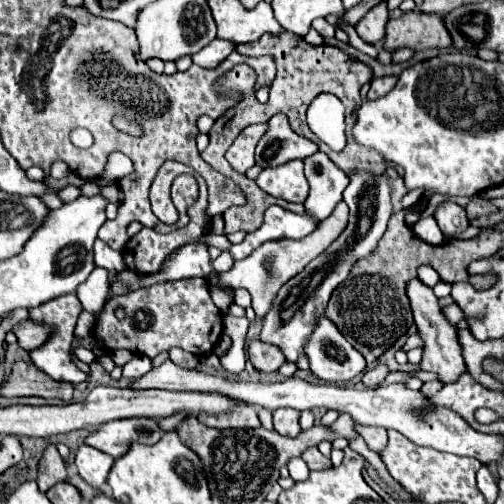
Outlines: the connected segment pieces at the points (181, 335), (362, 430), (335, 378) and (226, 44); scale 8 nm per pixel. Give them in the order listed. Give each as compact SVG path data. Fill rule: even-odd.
M206 278L170 280L170 282L160 282L160 284L140 288L126 296L112 298L106 304L106 310L102 312L100 320L96 322L94 336L104 340L104 348L108 352L126 348L132 354L156 358L160 352L166 352L172 346L180 346L182 350L188 350L200 356L208 348L208 336L210 336L210 350L220 340L222 316L210 298ZM118 306L124 308L124 314L126 314L124 320L118 320L114 314Z
M354 424L354 430L366 440L368 448L374 452L382 452L386 442L386 430L384 428L374 428L374 426L362 426L362 424Z
M320 316L304 354L310 360L310 370L316 378L326 382L348 382L366 368L364 356L338 332L336 324L326 316Z
M214 38L206 48L202 48L198 54L192 56L192 62L202 68L216 68L220 62L224 62L234 52L234 44L230 40Z

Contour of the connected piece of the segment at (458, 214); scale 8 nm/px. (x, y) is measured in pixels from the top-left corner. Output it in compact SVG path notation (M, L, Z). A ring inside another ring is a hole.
M442 202L436 212L434 218L440 226L440 230L444 234L456 234L456 232L464 232L468 228L468 218L466 218L466 210L454 202Z

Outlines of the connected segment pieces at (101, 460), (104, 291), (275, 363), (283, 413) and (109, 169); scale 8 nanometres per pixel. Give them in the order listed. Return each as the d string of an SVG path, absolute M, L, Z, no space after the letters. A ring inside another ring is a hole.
M82 444L78 450L76 450L76 466L78 466L78 472L80 476L96 490L104 488L106 486L106 478L108 478L108 472L114 464L114 458L92 448L92 446L86 446Z
M95 268L92 274L88 276L86 282L80 284L80 288L76 290L76 296L80 298L80 304L84 310L88 310L90 314L98 312L108 295L108 272L104 268Z
M252 340L246 350L256 370L274 372L284 364L282 352L278 352L278 348L270 348L270 344L260 344L260 340Z
M279 408L273 414L274 430L282 436L298 436L300 412L293 408Z
M112 152L110 158L108 158L108 164L102 172L102 176L96 180L96 184L102 188L102 186L110 186L114 182L118 182L120 178L128 176L132 172L132 160L128 156L124 156L122 152Z

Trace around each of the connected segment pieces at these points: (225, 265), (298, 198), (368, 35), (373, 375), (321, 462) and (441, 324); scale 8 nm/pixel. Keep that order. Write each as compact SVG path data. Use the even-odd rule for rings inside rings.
M224 252L222 256L212 260L212 268L216 272L228 272L228 268L232 268L232 264L234 264L234 260L232 260L232 254L228 254L228 252Z
M290 160L288 164L264 168L256 184L270 196L282 198L288 202L302 204L308 196L308 182L304 178L304 164L302 160Z
M378 4L378 8L372 8L366 14L366 18L358 22L358 36L368 44L380 42L384 38L386 22L388 22L388 8L386 4Z
M378 364L378 366L374 366L374 368L370 368L370 370L366 370L366 372L364 372L364 376L362 376L362 382L364 382L366 386L374 388L374 386L380 386L380 384L384 382L386 374L388 374L388 366L384 366L384 364Z
M310 447L301 455L311 470L324 470L332 467L329 457L325 457L317 447Z
M416 278L410 280L408 298L410 298L410 304L412 304L412 314L414 314L418 334L422 338L422 362L420 362L420 368L426 370L426 372L434 372L442 384L456 382L466 372L466 362L464 362L464 356L462 356L460 340L458 340L458 328L452 326L446 320L446 316L442 314L442 308L438 306L438 298L420 280L416 280Z

